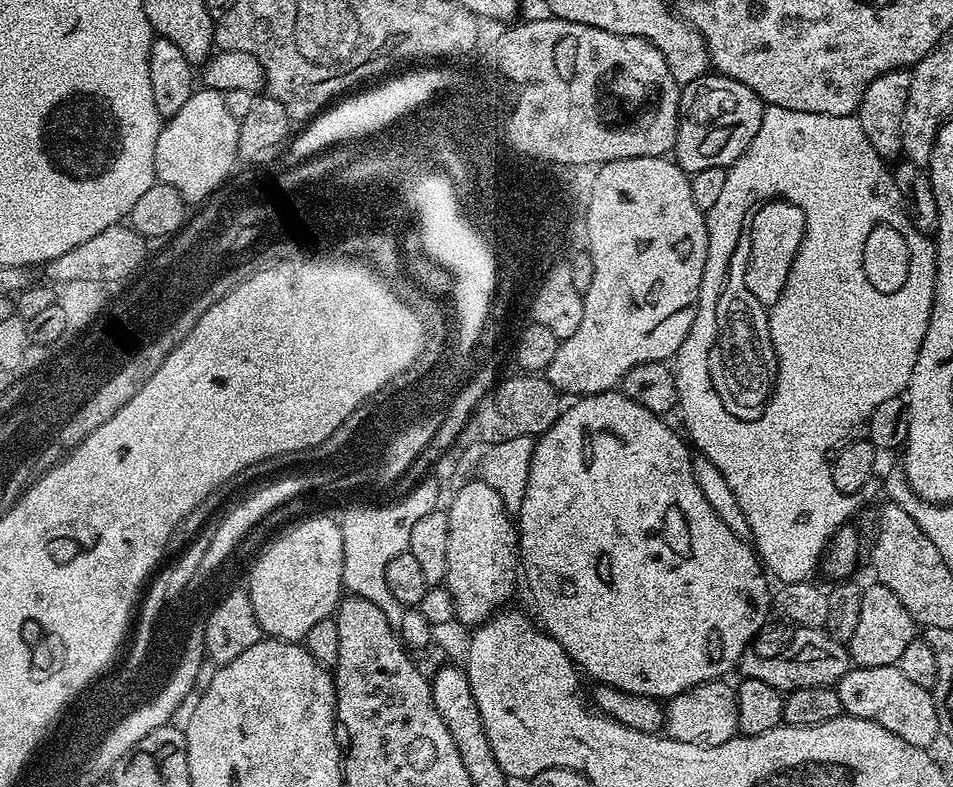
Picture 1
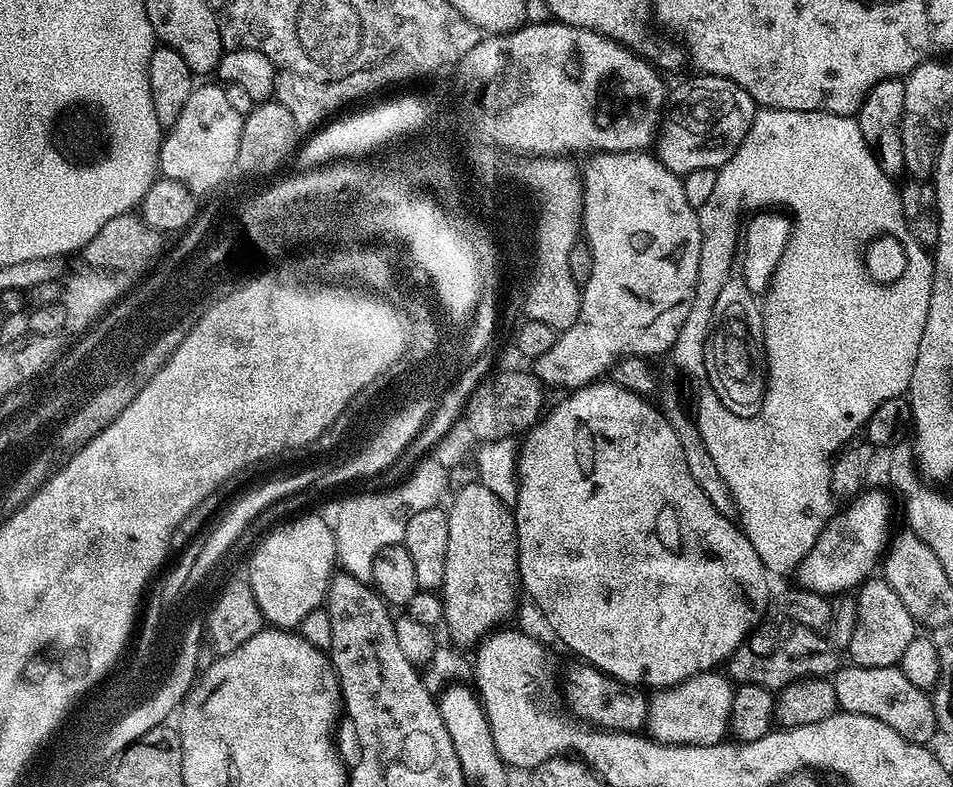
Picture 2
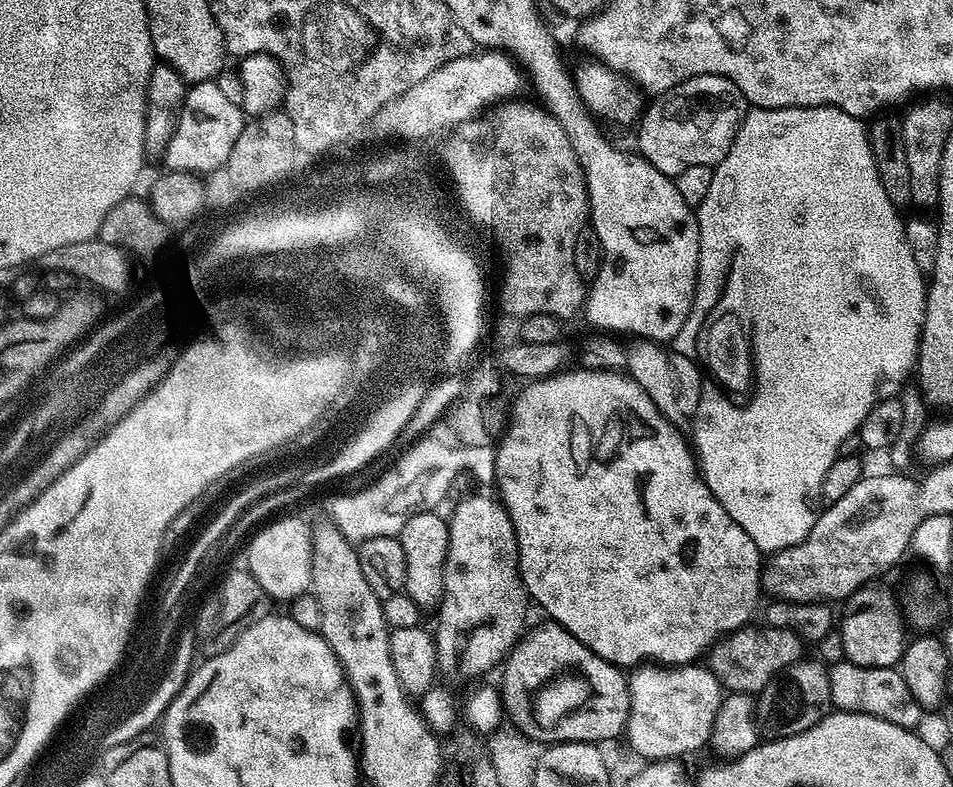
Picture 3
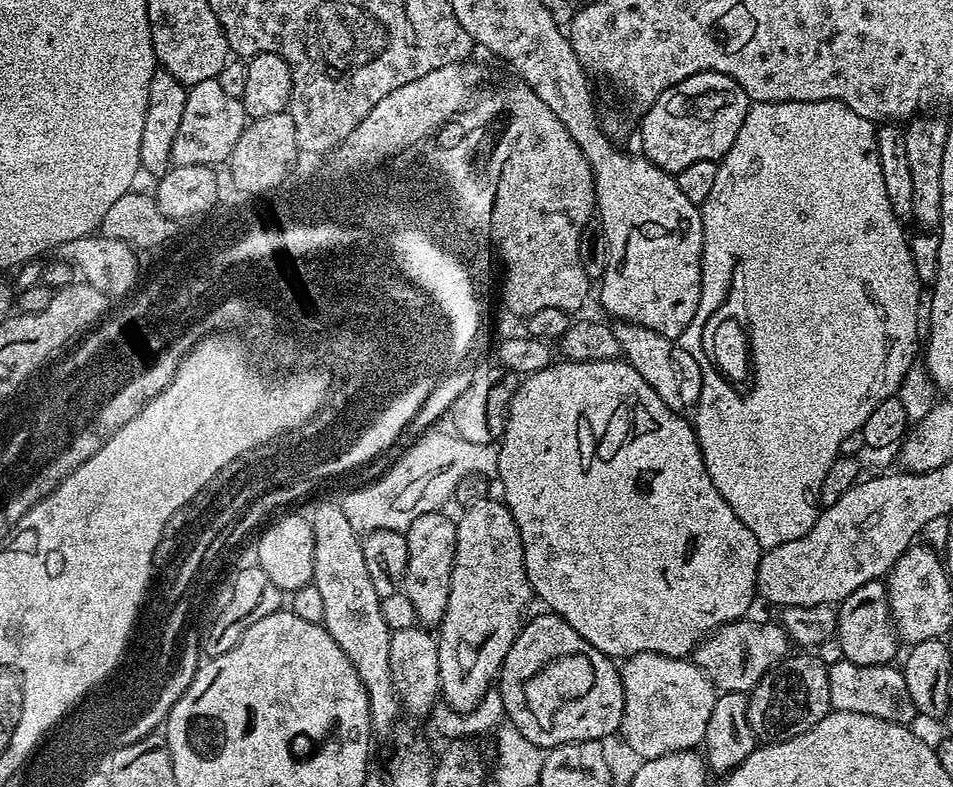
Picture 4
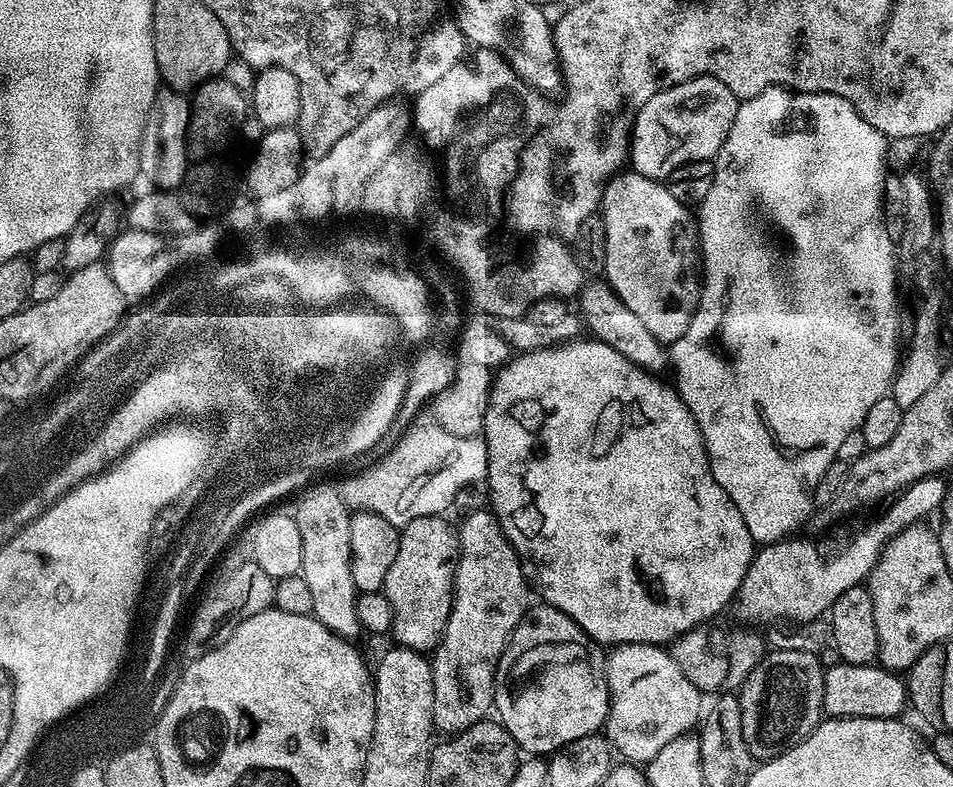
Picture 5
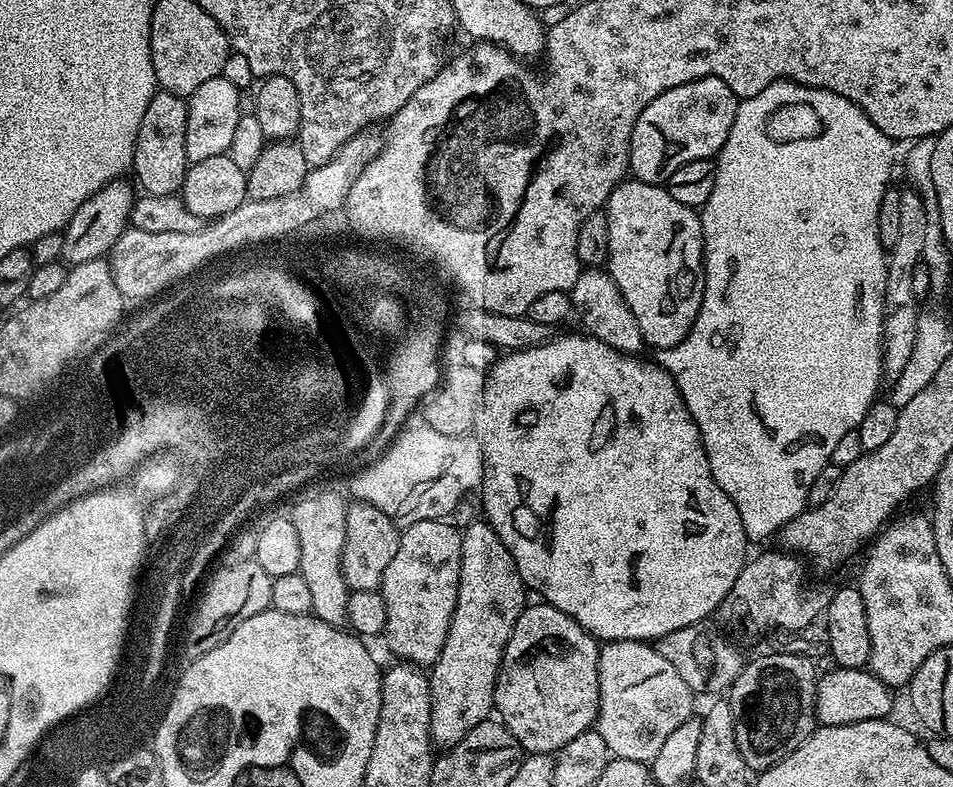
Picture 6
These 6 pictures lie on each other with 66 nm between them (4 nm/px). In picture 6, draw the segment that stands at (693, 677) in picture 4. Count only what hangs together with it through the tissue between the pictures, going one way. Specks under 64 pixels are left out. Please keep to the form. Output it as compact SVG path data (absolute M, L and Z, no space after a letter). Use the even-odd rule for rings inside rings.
M610 640L600 648L598 658L598 686L600 687L600 712L594 728L605 739L609 753L622 760L650 762L662 750L662 742L682 722L693 719L694 693L682 682L682 674L674 670L666 658L651 643L642 640Z

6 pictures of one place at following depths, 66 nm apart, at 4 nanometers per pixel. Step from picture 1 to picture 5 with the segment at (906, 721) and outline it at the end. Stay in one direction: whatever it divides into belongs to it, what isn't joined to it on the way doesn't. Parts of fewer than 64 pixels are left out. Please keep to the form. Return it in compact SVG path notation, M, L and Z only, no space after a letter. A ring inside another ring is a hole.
M841 662L824 670L824 710L829 717L882 718L891 720L901 715L908 700L905 681L897 673L875 663Z

